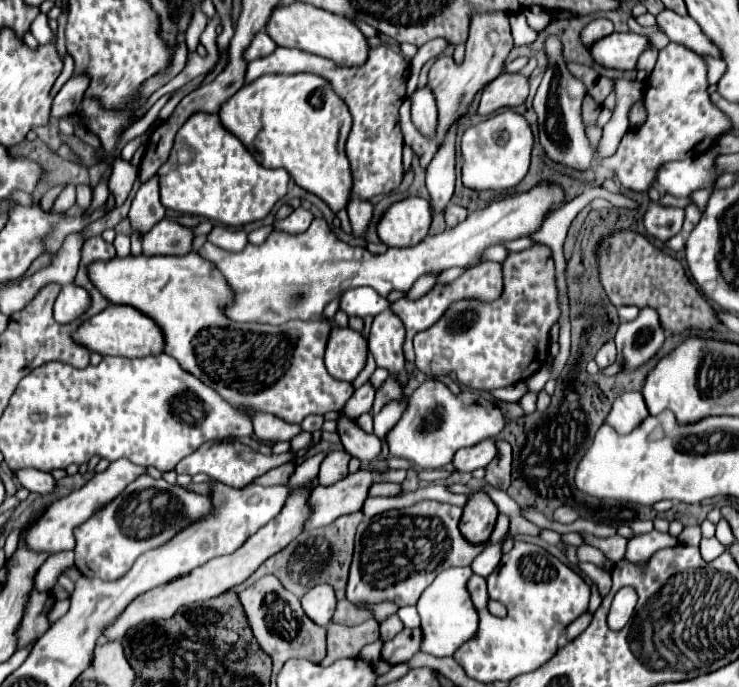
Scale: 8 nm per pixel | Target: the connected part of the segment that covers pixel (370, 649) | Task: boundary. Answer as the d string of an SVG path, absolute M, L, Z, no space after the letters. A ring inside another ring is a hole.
M379 638L379 640L375 640L373 644L365 646L359 656L365 658L365 660L369 660L369 662L377 662L377 660L379 660L379 654L381 654L381 646L383 646L383 640Z

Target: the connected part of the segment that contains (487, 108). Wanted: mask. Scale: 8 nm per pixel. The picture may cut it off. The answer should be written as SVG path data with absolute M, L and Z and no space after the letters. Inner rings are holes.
M501 74L483 90L477 112L487 116L501 108L513 108L523 104L529 92L529 82L521 74Z

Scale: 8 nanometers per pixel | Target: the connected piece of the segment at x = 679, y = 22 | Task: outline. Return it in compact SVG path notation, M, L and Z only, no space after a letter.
M663 10L657 14L657 24L669 36L671 42L677 42L697 54L721 56L717 46L713 46L711 40L707 40L700 26L689 15L680 16L671 10Z

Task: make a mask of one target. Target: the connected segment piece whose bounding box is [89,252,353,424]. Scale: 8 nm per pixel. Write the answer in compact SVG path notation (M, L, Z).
M187 252L183 256L127 256L109 262L95 262L89 268L89 276L101 294L113 304L129 304L151 316L165 334L165 352L179 360L179 364L203 380L209 388L219 392L235 410L247 414L269 412L287 422L303 422L309 414L327 414L331 410L341 410L353 394L353 386L339 382L325 370L323 354L327 338L331 334L331 320L289 320L287 324L259 324L247 322L239 324L227 320L227 304L231 304L231 288L215 264L203 260L199 252Z

